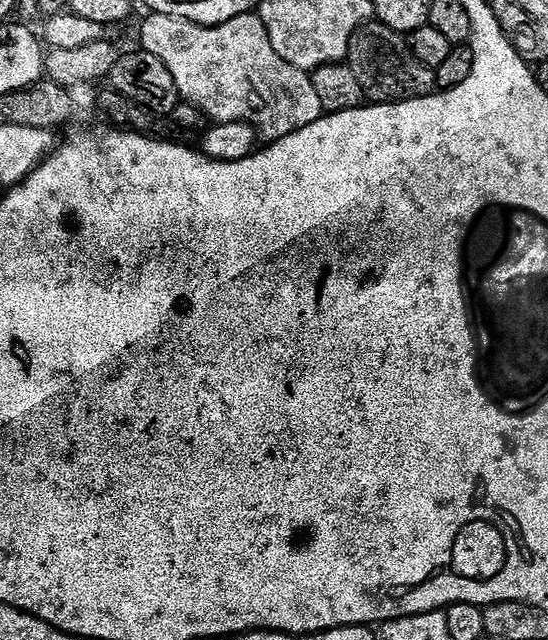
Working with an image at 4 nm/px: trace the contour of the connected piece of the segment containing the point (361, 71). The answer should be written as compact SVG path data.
M377 19L362 24L352 35L345 64L349 65L352 75L356 75L370 103L393 105L396 101L428 97L436 89L434 70L412 55L409 40Z

